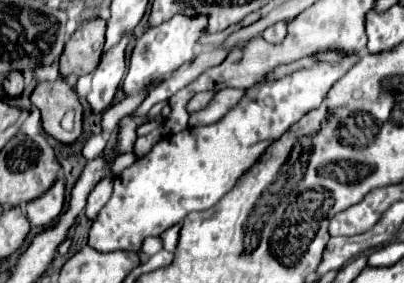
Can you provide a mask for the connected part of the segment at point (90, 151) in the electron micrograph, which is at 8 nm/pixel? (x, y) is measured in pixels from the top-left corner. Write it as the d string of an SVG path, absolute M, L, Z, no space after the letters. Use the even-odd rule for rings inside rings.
M93 135L91 139L87 139L87 143L85 143L85 147L83 147L83 157L85 157L85 159L95 159L95 157L101 153L101 149L103 149L101 141L103 141L101 135Z

